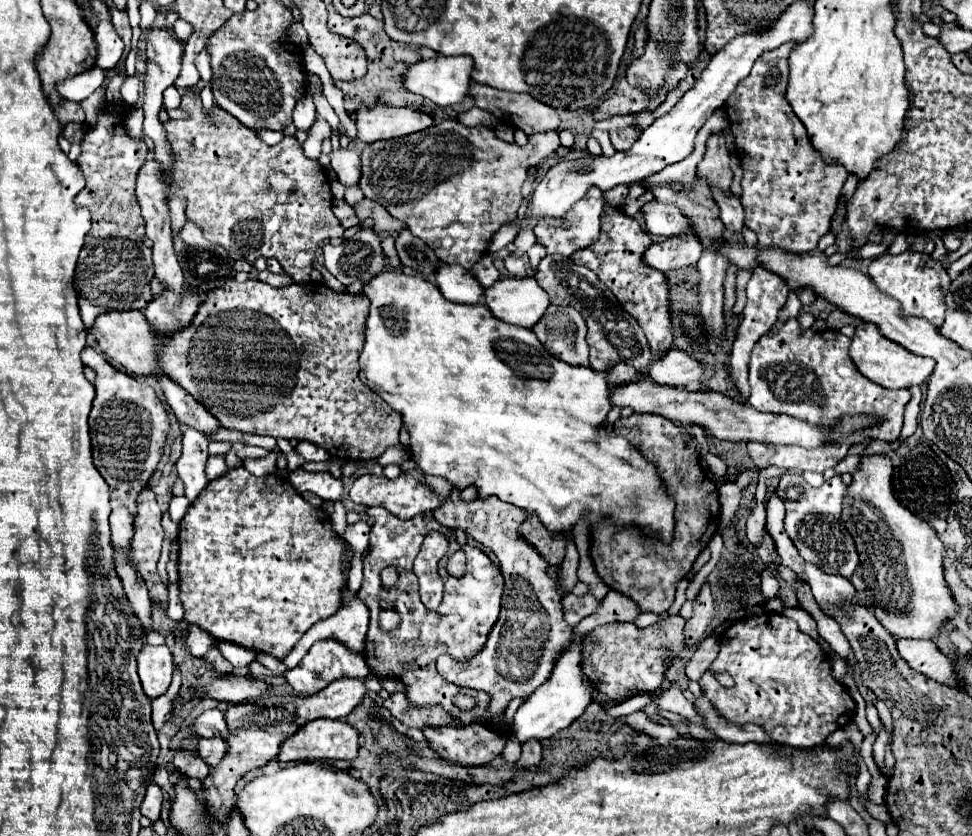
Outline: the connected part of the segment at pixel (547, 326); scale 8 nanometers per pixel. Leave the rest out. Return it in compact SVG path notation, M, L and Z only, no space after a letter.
M550 305L532 329L544 349L548 349L554 357L570 365L588 365L588 327L576 309Z

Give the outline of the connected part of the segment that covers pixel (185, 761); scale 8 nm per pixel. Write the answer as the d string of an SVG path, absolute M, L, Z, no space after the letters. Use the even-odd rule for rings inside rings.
M176 753L174 765L180 773L184 773L188 777L196 777L200 781L204 777L208 777L208 773L210 773L210 767L200 757L190 757L190 755L184 755L184 753Z

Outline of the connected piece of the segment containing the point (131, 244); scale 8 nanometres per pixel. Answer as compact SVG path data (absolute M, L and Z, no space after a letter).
M128 77L122 85L122 105L106 105L94 129L86 129L82 139L82 153L78 165L86 177L86 187L76 195L76 205L90 209L92 229L80 251L74 289L78 293L78 305L82 321L92 327L96 317L108 309L102 305L126 305L126 309L146 309L150 295L150 279L154 275L152 251L144 245L144 217L136 199L136 175L146 161L146 143L142 139L132 141L124 129L122 117L128 107L136 105L138 99L138 77Z

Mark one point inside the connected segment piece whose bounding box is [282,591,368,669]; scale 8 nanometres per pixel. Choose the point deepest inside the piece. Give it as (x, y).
(349, 624)

